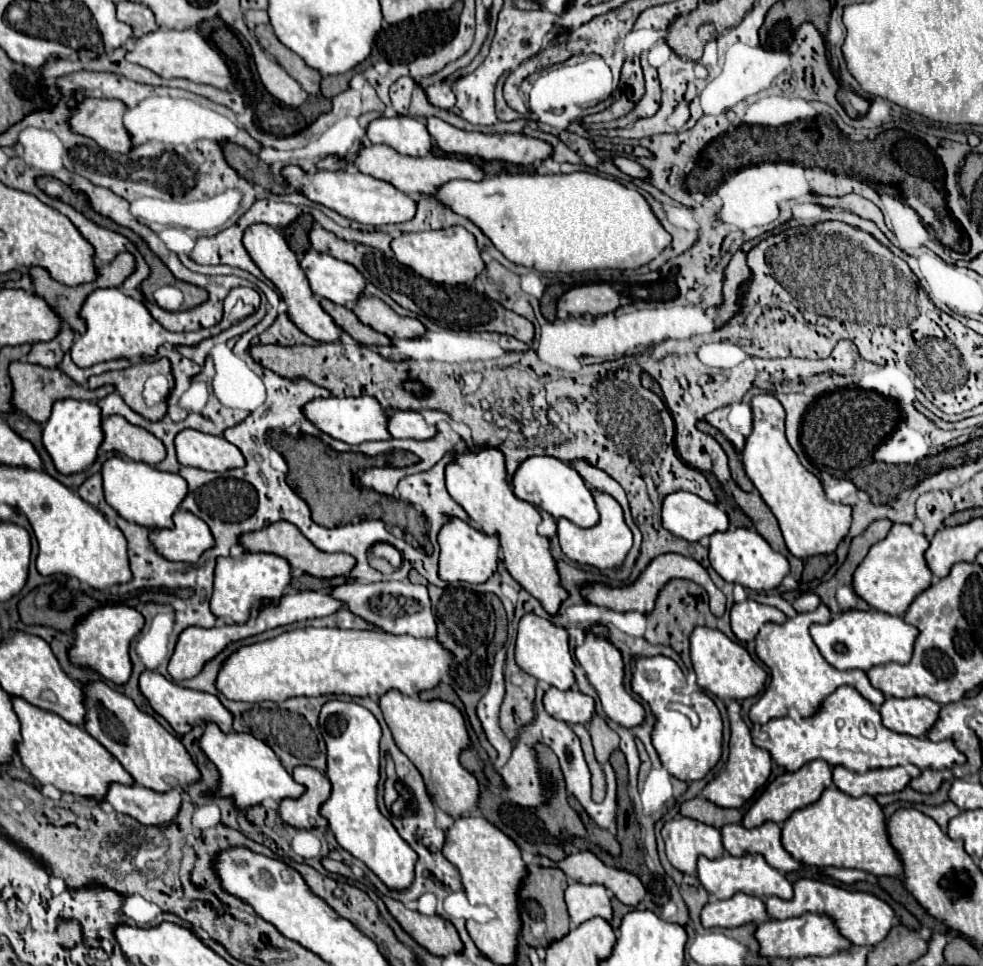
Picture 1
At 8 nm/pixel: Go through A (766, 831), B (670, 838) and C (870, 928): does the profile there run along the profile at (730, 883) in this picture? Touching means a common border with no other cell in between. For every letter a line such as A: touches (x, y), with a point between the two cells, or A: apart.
A: touches (755, 855)
B: touches (707, 858)
C: touches (783, 898)

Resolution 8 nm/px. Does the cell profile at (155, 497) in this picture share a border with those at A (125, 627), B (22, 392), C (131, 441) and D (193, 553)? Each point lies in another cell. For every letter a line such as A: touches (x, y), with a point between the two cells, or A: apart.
A: apart
B: apart
C: touches (135, 460)
D: touches (172, 519)

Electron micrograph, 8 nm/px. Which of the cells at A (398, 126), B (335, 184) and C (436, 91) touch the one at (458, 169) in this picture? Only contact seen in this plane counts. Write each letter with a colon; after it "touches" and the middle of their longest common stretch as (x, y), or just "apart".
A: touches (400, 152)
B: touches (387, 182)
C: apart

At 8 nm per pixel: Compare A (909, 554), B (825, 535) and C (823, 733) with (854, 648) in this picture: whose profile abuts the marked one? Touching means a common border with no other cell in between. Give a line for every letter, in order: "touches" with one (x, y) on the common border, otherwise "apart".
A: touches (887, 612)
B: apart
C: apart

